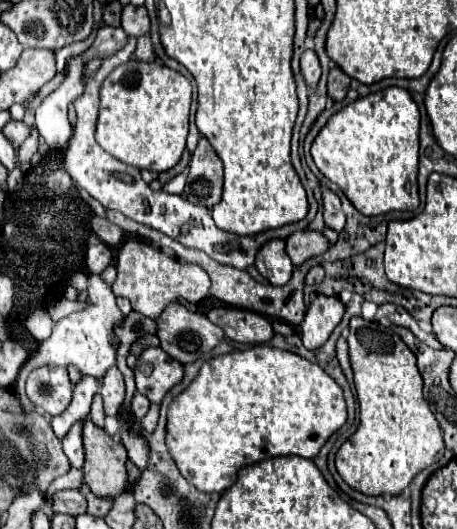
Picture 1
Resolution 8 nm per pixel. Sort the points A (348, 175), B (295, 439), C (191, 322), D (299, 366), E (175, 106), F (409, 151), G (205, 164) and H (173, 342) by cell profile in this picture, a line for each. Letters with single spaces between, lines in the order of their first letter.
A F
B D
C H
E
G

